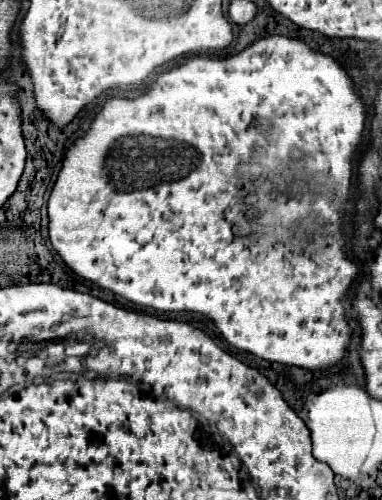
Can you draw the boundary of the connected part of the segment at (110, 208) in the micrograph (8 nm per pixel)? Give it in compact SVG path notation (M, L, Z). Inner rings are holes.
M268 36L230 58L192 58L190 62L158 76L156 84L140 98L110 98L92 122L88 134L76 140L66 152L62 170L48 200L50 242L78 276L92 280L98 286L132 300L134 304L164 312L204 314L232 346L270 362L300 368L330 366L342 360L344 348L348 348L350 342L350 316L344 308L344 296L358 274L356 262L346 258L344 241L339 232L345 211L333 209L342 208L342 204L350 200L352 191L349 190L355 181L354 172L350 171L360 150L360 134L366 120L364 110L366 108L356 96L352 80L340 64L332 56L310 50L300 40Z

